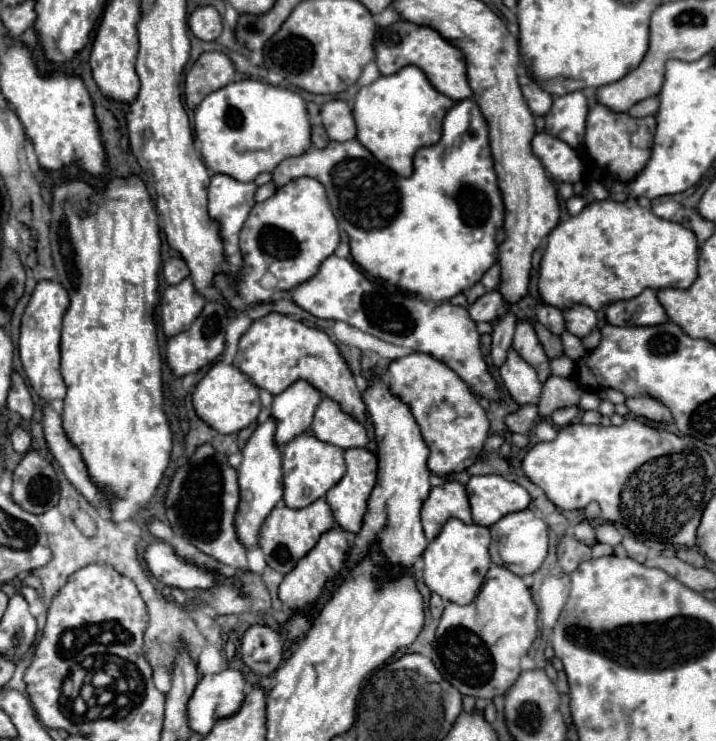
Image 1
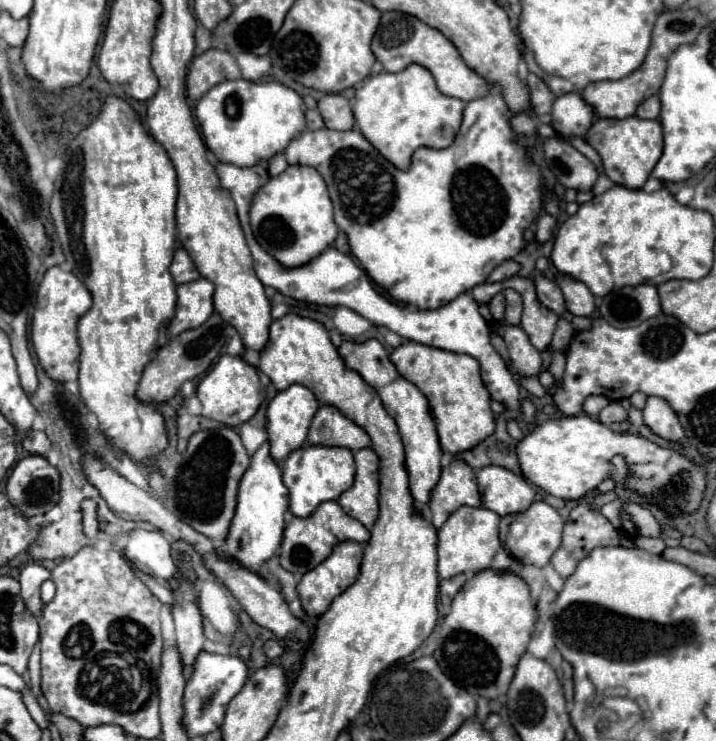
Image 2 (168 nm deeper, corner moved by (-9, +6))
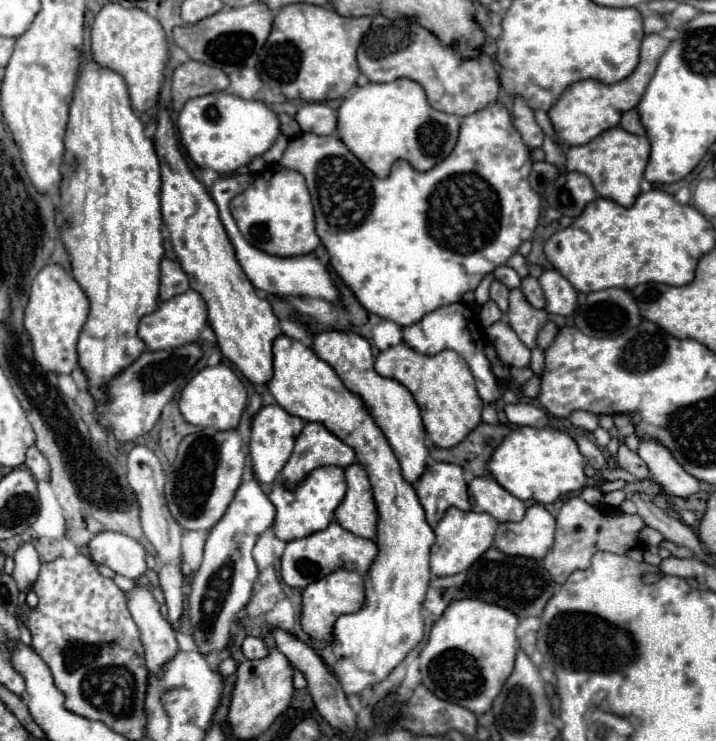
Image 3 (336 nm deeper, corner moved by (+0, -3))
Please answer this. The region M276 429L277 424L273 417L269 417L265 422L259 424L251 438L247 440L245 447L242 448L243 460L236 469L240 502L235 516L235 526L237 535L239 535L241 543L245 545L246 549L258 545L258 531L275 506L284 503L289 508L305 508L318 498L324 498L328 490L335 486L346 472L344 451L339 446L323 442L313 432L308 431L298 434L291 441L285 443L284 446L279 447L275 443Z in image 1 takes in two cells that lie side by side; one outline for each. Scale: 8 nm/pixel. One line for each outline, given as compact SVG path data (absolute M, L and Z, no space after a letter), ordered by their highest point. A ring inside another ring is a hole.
M269 417L259 424L242 448L243 460L237 471L240 502L235 516L237 535L246 549L258 545L258 531L271 510L282 503L283 468L281 449L275 443L277 424Z
M313 432L298 434L280 449L283 468L282 503L289 508L305 508L318 498L324 498L346 472L344 451L339 446L319 440Z

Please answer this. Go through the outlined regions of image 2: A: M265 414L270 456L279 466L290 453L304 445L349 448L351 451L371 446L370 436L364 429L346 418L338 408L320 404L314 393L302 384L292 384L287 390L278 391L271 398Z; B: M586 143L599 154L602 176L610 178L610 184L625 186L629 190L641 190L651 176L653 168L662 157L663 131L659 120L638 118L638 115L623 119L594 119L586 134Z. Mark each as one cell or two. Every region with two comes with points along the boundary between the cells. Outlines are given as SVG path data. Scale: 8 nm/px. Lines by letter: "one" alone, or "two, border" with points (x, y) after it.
A: two, border (321, 404), (309, 423), (305, 444)
B: one

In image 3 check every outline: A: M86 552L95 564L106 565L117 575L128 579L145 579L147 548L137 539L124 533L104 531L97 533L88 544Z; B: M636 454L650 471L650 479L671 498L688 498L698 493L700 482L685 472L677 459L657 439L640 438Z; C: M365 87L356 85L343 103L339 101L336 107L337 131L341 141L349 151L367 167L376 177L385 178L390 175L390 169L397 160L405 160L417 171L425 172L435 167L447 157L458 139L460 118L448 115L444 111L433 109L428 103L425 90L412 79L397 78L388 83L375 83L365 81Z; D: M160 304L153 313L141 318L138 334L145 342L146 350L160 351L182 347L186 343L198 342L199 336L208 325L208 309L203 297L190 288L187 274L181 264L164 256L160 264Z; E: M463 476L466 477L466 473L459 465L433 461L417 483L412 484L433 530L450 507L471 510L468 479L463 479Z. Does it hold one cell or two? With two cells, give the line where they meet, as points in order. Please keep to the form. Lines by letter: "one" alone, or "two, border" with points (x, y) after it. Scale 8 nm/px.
A: one
B: one
C: one
D: two, border (190, 288), (175, 294), (160, 302)
E: one

